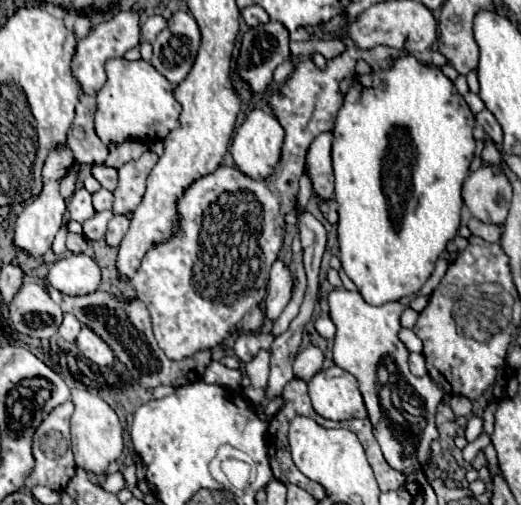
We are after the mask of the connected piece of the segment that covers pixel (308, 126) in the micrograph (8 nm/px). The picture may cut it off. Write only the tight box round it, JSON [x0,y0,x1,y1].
[130,35,400,361]

